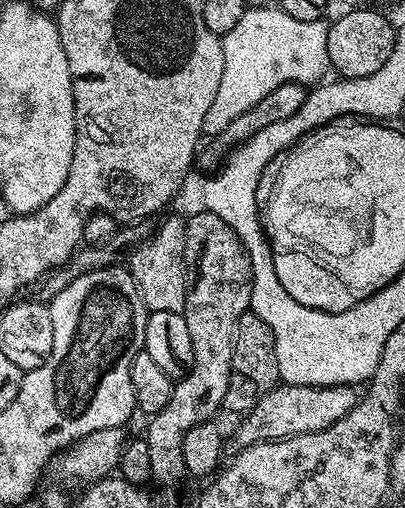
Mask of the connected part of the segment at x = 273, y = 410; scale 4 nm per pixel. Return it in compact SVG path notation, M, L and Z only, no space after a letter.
M278 384L273 389L268 390L251 408L249 413L244 415L243 420L237 426L237 431L233 434L234 447L242 450L248 446L254 446L260 442L273 442L277 438L293 438L296 434L320 434L333 428L333 425L344 423L345 417L351 411L358 409L357 394L352 385L348 386L290 386L288 384Z

